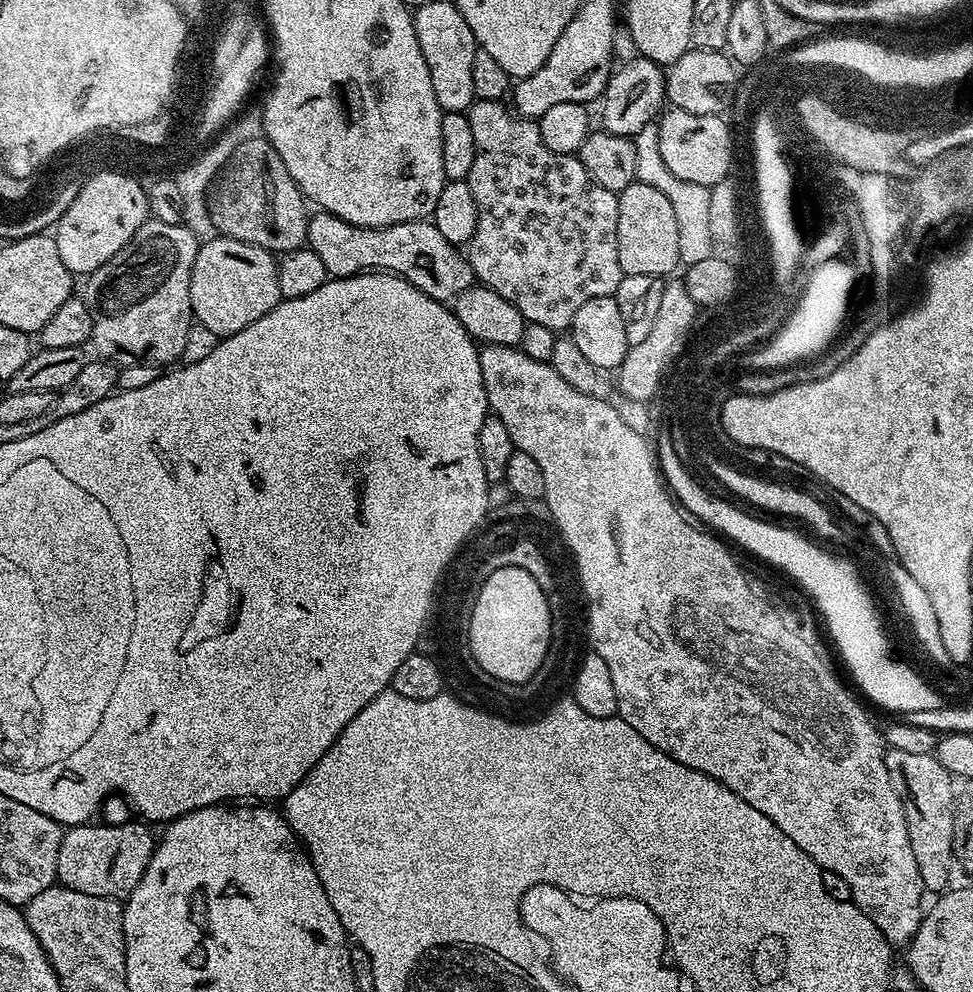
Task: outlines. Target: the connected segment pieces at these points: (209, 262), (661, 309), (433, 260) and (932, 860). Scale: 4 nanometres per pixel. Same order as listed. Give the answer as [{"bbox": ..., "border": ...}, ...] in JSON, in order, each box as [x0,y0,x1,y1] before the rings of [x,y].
[{"bbox":[190,234,282,338],"border":[[[219,234],[213,237],[197,247],[190,274],[190,306],[195,323],[223,338],[246,330],[262,314],[270,314],[282,297],[276,269],[278,260],[272,252]]]},{"bbox":[615,279,698,402],"border":[[[669,279],[662,290],[662,302],[658,306],[657,316],[654,317],[654,326],[650,326],[650,334],[641,344],[629,347],[626,358],[615,373],[616,380],[620,383],[620,396],[647,402],[661,391],[659,388],[664,380],[664,371],[671,366],[672,359],[683,350],[684,343],[692,332],[696,312],[698,305],[694,298],[690,298],[683,279]]]},{"bbox":[307,210,474,302],"border":[[[323,210],[308,217],[307,247],[322,258],[329,277],[357,276],[360,272],[393,272],[408,280],[422,294],[441,302],[455,300],[462,290],[473,287],[474,277],[467,255],[457,245],[446,242],[431,219],[411,220],[385,228],[354,226]]]},{"bbox":[884,748,956,894],"border":[[[888,748],[884,754],[890,786],[902,802],[906,814],[906,830],[910,836],[910,850],[918,862],[918,874],[925,889],[932,894],[949,891],[954,869],[954,812],[956,801],[952,783],[954,777],[937,762],[932,752],[909,754],[907,750]]]}]

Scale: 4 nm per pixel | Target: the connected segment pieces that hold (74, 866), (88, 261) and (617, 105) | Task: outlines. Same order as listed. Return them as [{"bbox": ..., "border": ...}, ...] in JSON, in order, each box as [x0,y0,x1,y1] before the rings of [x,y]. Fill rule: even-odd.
[{"bbox":[56,823,156,898],"border":[[[147,823],[140,824],[77,824],[63,833],[58,849],[56,880],[78,894],[94,894],[126,898],[138,886],[156,840]],[[148,827],[148,828],[147,828]]]},{"bbox":[54,171,149,278],"border":[[[102,171],[87,177],[79,185],[77,196],[70,203],[69,208],[55,223],[54,235],[58,254],[62,257],[62,266],[66,266],[66,270],[70,270],[77,277],[84,278],[98,271],[107,260],[114,258],[114,254],[118,254],[127,246],[130,238],[134,238],[134,234],[141,228],[144,221],[149,219],[148,193],[145,185],[143,183],[140,185],[132,176],[136,177],[132,174]]]},{"bbox":[599,55,666,138],"border":[[[637,55],[636,60],[628,60],[624,65],[617,67],[608,77],[608,84],[599,101],[600,120],[603,131],[619,136],[634,138],[642,126],[653,123],[661,115],[666,104],[664,95],[665,69],[647,60],[645,56]]]}]

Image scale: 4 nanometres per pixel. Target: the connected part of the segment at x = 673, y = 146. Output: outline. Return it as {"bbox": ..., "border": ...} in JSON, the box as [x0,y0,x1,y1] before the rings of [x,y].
{"bbox":[658,107,732,188],"border":[[[673,107],[659,117],[658,150],[662,150],[662,162],[666,162],[670,174],[678,174],[678,178],[686,178],[686,182],[698,182],[707,188],[729,179],[732,132],[724,119],[723,115],[690,114],[690,110]]]}

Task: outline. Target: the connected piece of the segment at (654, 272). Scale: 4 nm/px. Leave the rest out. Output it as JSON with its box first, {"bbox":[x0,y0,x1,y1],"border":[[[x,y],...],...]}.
{"bbox":[618,182,680,278],"border":[[[634,182],[618,193],[618,262],[622,262],[626,276],[642,274],[668,278],[675,273],[672,271],[680,264],[678,222],[662,190]]]}

